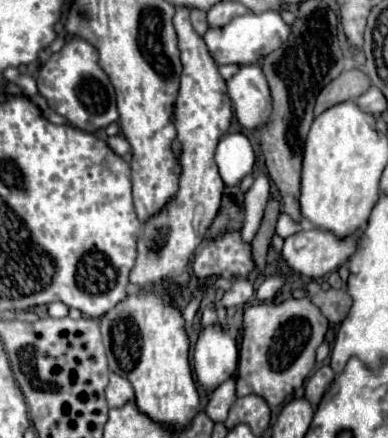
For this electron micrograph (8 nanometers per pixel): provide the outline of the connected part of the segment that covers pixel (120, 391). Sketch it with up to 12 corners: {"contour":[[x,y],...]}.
{"contour":[[111,372],[107,404],[127,404],[135,392],[127,378]]}

